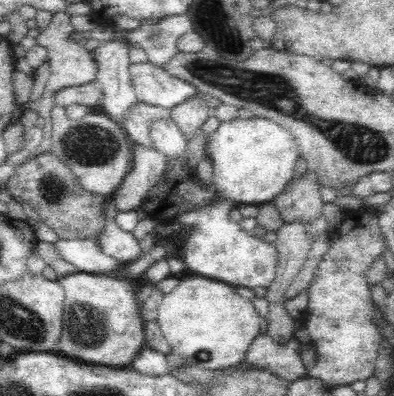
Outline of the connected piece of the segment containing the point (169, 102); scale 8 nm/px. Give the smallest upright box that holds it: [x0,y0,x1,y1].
[129,61,200,110]

